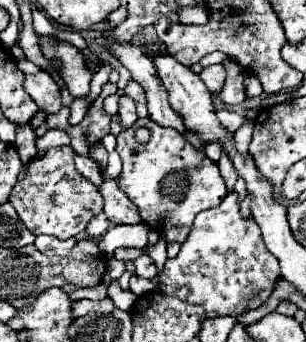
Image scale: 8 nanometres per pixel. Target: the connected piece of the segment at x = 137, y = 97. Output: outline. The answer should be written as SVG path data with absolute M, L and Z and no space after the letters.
M129 80L129 84L125 86L125 96L129 96L131 100L135 100L137 108L147 108L145 106L145 92L143 92L143 88L141 88L139 82Z

